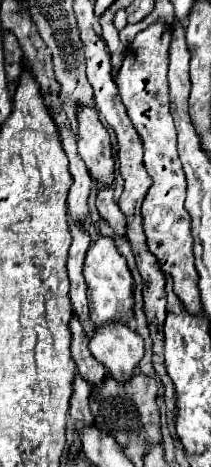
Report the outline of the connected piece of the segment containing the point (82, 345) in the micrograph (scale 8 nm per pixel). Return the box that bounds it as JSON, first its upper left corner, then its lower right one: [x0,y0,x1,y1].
[70,317,106,387]

